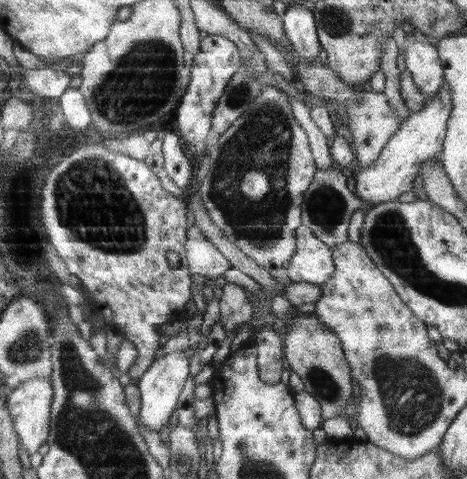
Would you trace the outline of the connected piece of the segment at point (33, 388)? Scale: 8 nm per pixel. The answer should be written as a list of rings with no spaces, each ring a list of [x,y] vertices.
[[[45,377],[26,380],[6,400],[19,436],[19,444],[30,454],[48,443],[55,389]]]

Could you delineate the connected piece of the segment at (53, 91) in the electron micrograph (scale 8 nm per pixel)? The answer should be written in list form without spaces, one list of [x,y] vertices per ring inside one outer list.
[[[20,68],[22,79],[27,90],[40,97],[60,99],[63,93],[71,86],[71,77],[65,71],[57,71],[49,68],[31,69]]]

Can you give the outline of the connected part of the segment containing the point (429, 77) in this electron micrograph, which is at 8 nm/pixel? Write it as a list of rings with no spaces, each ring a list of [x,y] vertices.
[[[406,36],[403,45],[405,68],[409,71],[412,81],[425,96],[435,96],[444,83],[441,66],[435,47],[425,39]]]

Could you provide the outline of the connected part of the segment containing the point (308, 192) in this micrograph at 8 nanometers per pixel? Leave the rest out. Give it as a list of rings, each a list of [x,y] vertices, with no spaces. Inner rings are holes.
[[[338,168],[315,169],[313,178],[303,194],[303,202],[300,205],[300,224],[309,228],[323,244],[331,249],[336,244],[349,240],[346,230],[351,214],[357,209],[366,212],[372,206],[371,203],[363,203],[361,199],[349,192]]]

